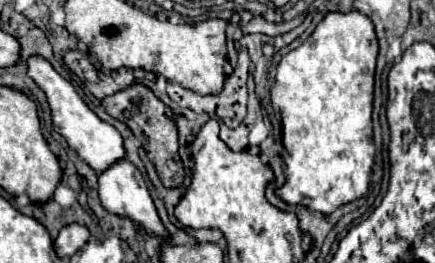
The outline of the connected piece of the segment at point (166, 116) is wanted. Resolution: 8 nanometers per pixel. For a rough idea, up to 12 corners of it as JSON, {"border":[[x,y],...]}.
{"border":[[147,86],[103,100],[141,140],[165,188],[183,184],[173,112]]}

